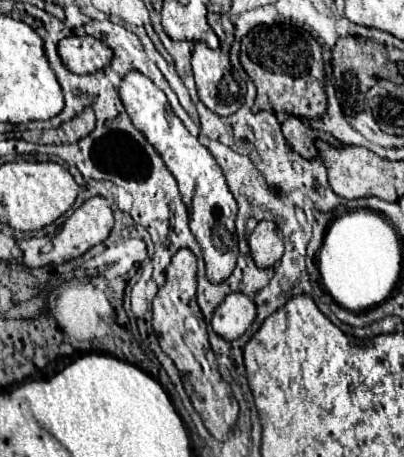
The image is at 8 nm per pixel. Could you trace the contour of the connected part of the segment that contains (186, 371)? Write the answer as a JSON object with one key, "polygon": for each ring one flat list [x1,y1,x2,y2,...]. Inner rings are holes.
{"polygon":[[180,249,174,257,170,267,166,269,166,283,158,289,154,299,154,319,152,327,158,335,160,347,164,353,174,361,180,371,184,389,200,413,206,429,218,441,226,441,236,419,238,419,238,403,232,397,230,385,220,377,218,369,208,363,206,359,206,345,202,339,206,337,206,321,196,303,196,257,188,249]]}

